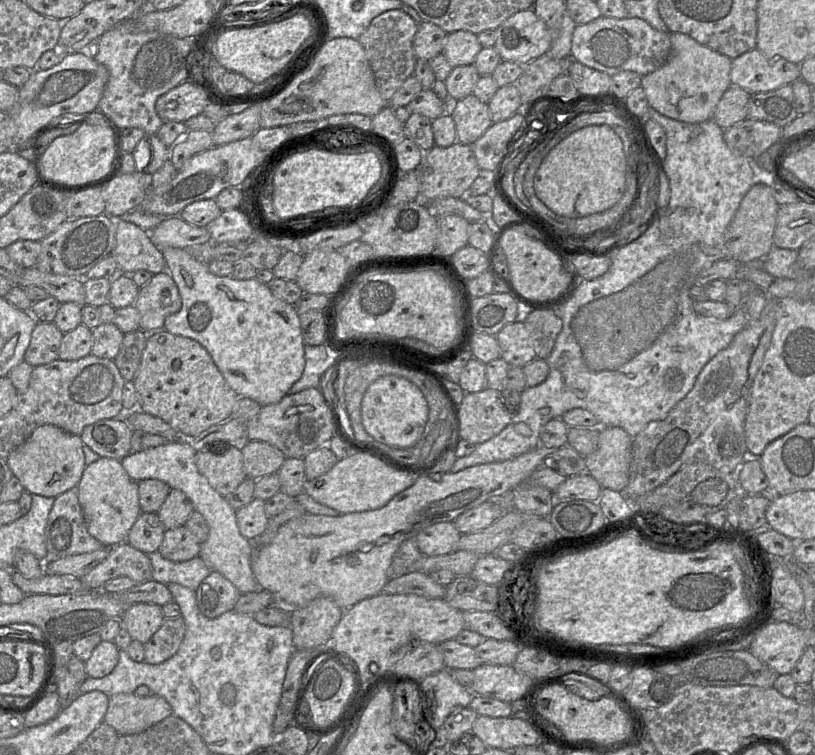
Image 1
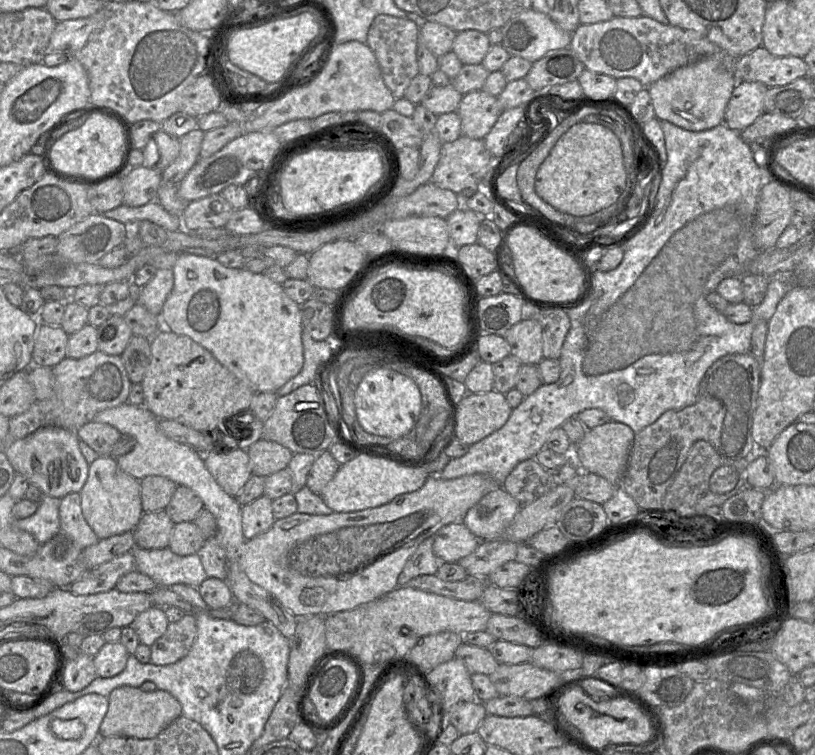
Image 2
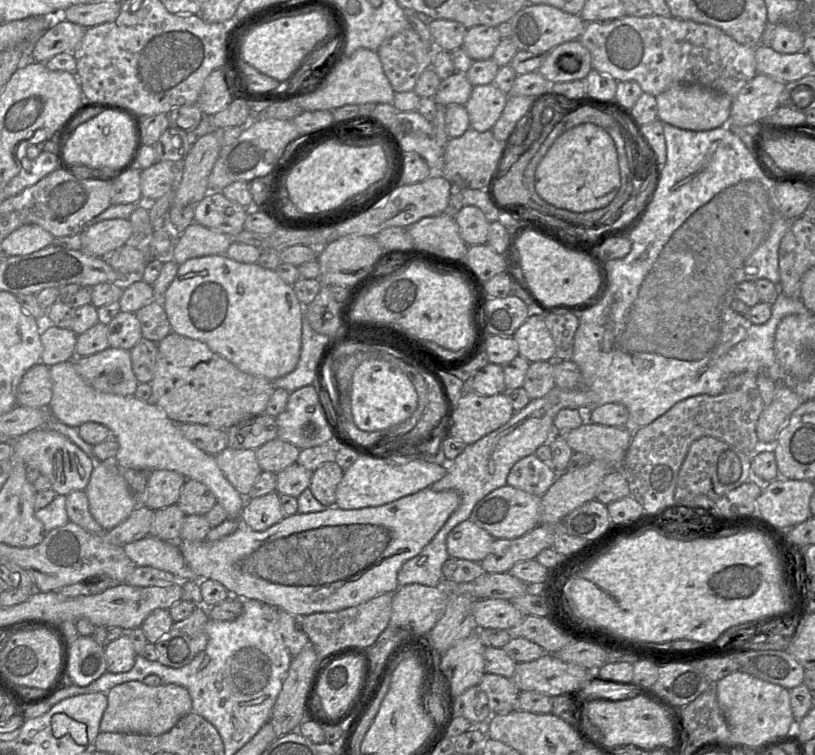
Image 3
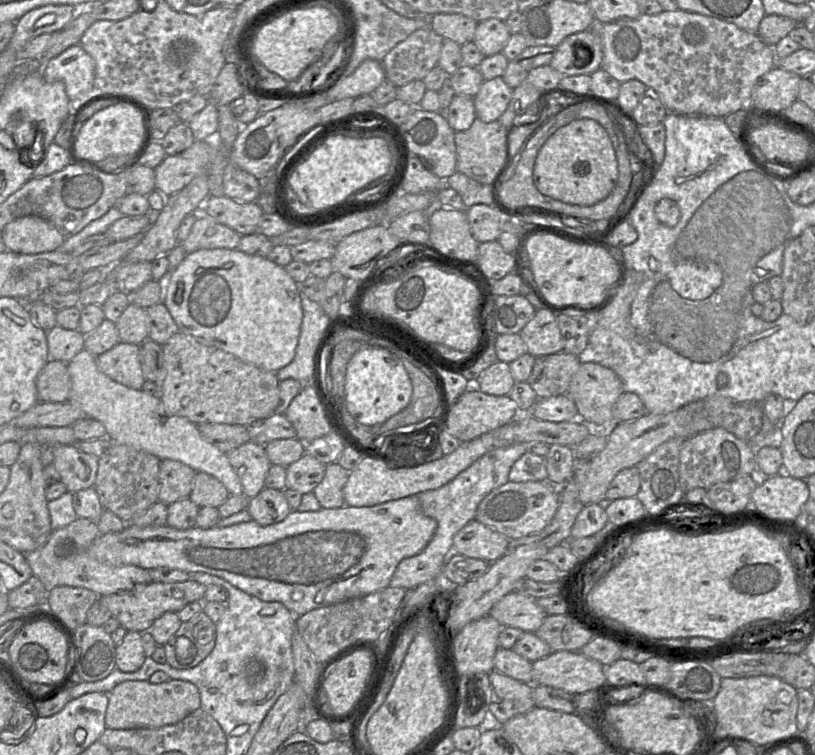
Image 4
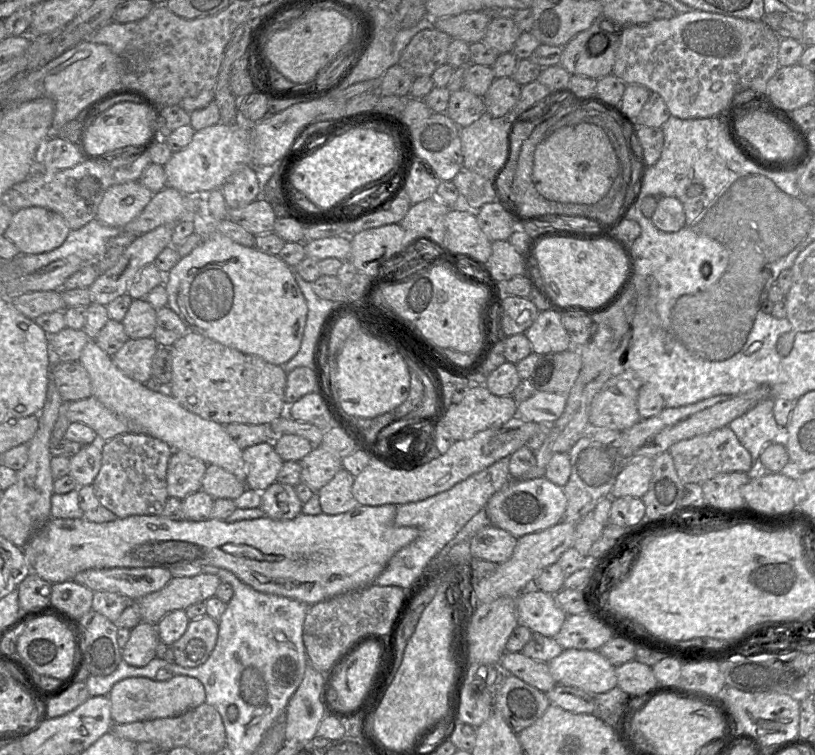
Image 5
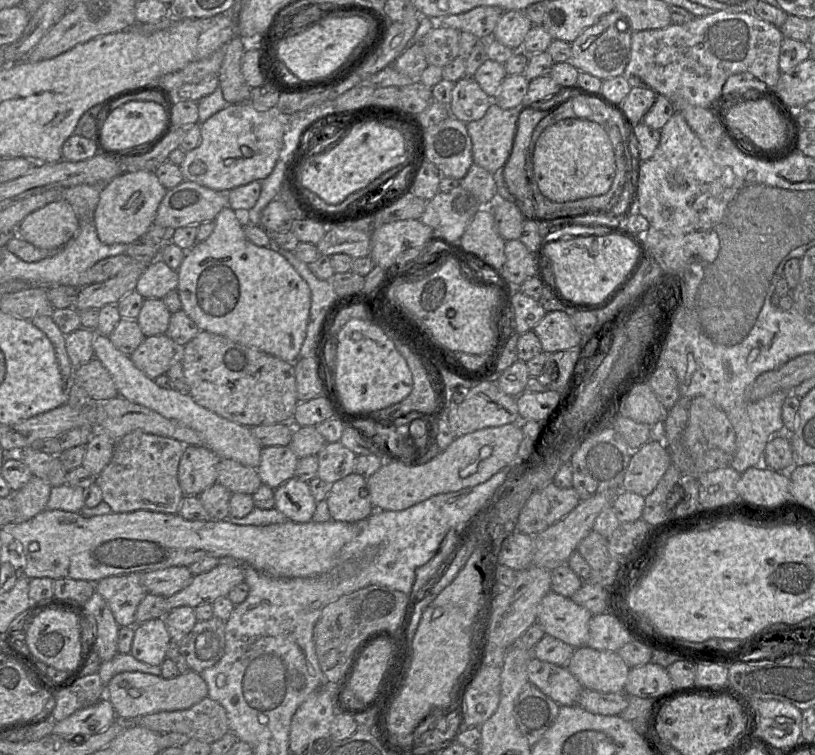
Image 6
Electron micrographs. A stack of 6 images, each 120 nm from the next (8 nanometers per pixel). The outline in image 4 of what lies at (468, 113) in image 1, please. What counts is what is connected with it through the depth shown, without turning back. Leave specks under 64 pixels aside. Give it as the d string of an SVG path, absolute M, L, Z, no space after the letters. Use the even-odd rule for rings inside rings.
M502 77L484 80L473 97L476 117L486 123L499 120L512 98L512 91Z

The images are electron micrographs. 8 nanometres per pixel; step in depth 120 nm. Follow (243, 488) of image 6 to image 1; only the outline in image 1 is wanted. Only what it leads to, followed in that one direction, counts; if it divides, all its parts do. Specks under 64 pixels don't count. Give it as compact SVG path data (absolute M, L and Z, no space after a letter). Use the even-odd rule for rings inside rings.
M171 489L157 515L164 528L169 530L185 526L194 511L193 504L185 493L178 489Z

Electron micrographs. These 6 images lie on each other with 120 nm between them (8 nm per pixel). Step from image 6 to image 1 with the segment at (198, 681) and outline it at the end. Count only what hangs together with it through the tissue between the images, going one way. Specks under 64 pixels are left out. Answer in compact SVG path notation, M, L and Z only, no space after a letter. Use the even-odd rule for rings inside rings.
M119 693L110 697L104 722L113 727L118 735L129 735L140 733L172 714L170 704L159 695L139 697L134 693Z

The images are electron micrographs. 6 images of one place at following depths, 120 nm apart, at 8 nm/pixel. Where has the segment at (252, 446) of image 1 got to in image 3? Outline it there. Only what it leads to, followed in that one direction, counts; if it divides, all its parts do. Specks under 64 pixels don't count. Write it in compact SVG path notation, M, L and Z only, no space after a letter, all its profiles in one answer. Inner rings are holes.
M276 438L256 449L255 454L262 471L279 473L297 463L300 451L295 445Z

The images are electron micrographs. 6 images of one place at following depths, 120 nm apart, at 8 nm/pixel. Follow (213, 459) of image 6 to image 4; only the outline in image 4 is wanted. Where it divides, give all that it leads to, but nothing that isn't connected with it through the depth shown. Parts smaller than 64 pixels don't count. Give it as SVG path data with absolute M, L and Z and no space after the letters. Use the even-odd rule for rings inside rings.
M162 460L159 469L158 501L169 506L184 498L189 498L196 471L176 460Z

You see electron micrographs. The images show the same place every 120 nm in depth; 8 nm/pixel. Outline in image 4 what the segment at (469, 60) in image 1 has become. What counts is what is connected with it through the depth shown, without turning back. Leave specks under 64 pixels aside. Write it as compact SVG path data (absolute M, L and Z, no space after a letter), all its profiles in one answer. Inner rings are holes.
M490 18L478 22L472 41L479 51L488 57L501 53L510 36L504 21Z

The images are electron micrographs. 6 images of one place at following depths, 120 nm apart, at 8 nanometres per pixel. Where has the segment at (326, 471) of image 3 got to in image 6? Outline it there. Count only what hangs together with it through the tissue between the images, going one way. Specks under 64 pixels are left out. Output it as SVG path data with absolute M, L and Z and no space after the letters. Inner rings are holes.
M354 472L334 482L325 500L332 519L336 521L361 521L375 511L367 480Z

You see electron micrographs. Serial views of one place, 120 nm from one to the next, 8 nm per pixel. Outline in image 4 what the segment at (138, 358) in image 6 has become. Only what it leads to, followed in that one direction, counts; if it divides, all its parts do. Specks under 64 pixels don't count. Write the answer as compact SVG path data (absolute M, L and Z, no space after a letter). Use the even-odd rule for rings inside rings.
M118 343L96 357L98 369L112 380L141 390L145 382L140 361L140 345Z

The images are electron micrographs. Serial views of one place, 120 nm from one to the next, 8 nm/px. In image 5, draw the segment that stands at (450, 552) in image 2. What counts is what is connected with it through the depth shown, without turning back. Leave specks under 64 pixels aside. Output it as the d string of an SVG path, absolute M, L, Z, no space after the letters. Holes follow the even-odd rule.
M492 524L479 530L470 539L473 558L501 564L513 554L518 538Z

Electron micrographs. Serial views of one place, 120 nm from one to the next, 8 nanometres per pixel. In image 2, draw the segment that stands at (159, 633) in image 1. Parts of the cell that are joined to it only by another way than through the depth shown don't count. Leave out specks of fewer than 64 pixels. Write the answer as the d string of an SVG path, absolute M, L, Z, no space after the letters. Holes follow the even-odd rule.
M192 613L169 623L165 633L150 646L150 663L167 665L181 660L189 653L196 635L196 616Z

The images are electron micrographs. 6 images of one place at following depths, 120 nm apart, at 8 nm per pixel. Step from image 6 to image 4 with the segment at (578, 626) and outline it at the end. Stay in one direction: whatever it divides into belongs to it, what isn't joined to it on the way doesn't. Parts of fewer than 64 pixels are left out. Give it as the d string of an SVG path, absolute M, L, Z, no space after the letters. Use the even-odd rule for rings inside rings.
M511 592L499 600L489 615L503 627L514 627L524 632L536 632L547 614L537 604L537 599Z

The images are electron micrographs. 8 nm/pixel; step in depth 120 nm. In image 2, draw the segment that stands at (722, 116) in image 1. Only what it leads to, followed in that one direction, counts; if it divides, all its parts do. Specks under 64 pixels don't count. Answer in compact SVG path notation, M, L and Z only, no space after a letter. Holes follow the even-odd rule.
M738 81L726 107L724 124L742 132L752 125L764 110L764 97L769 88L760 82Z

